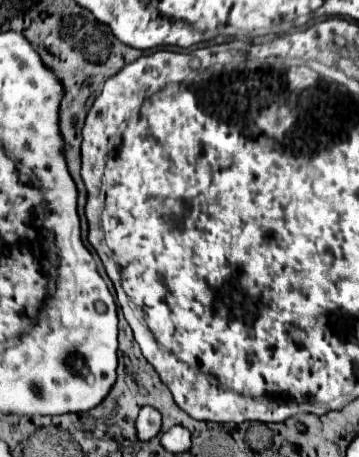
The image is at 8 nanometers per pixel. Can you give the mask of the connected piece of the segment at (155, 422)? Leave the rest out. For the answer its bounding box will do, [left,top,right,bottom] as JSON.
[136,407,162,441]

